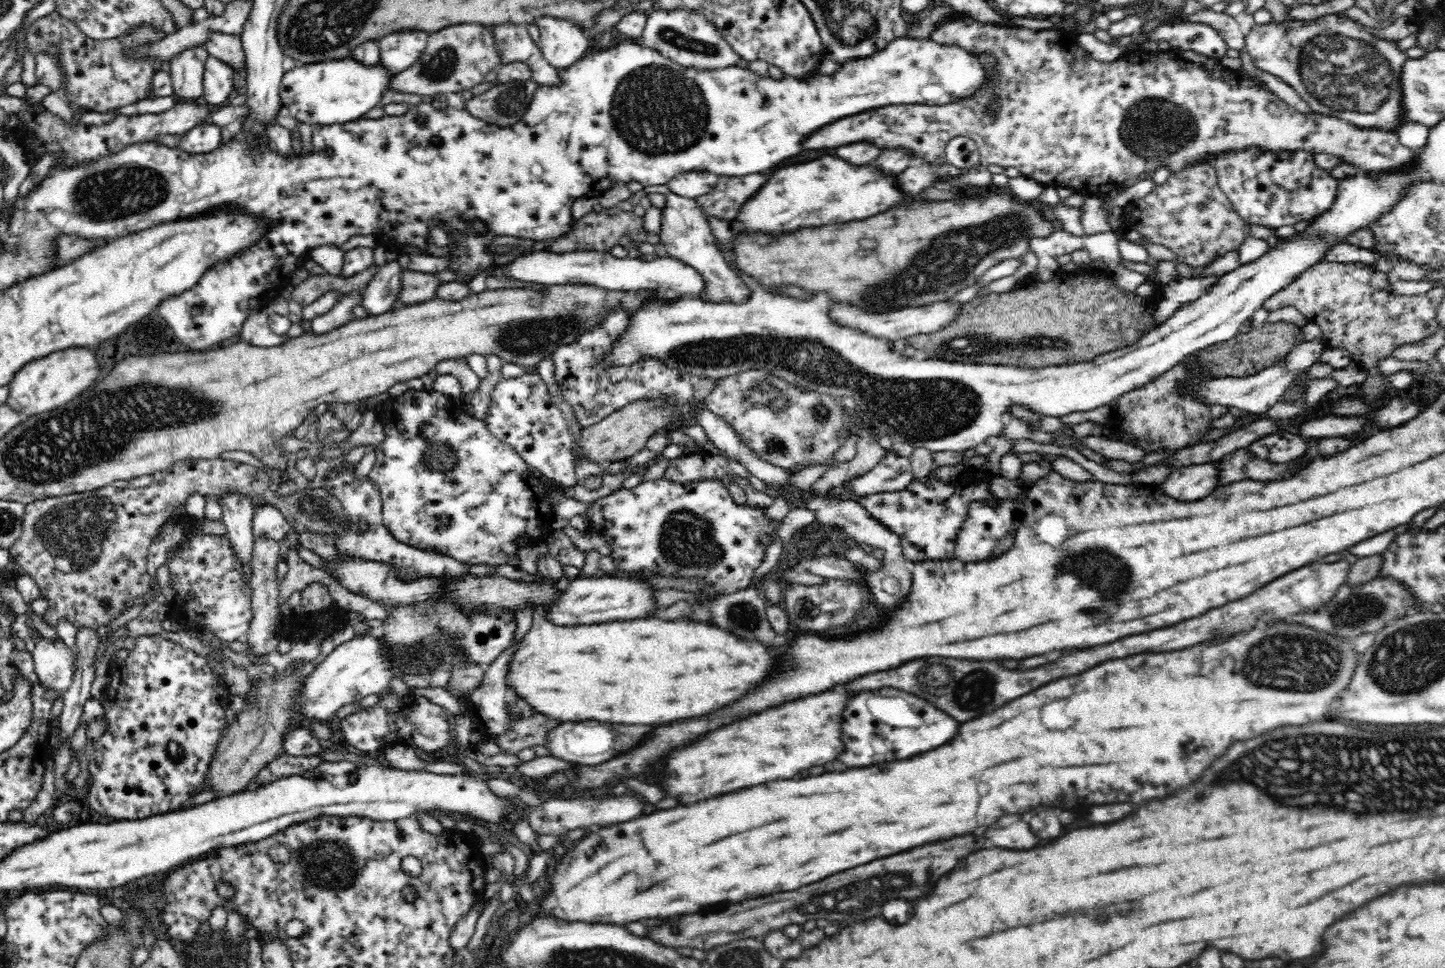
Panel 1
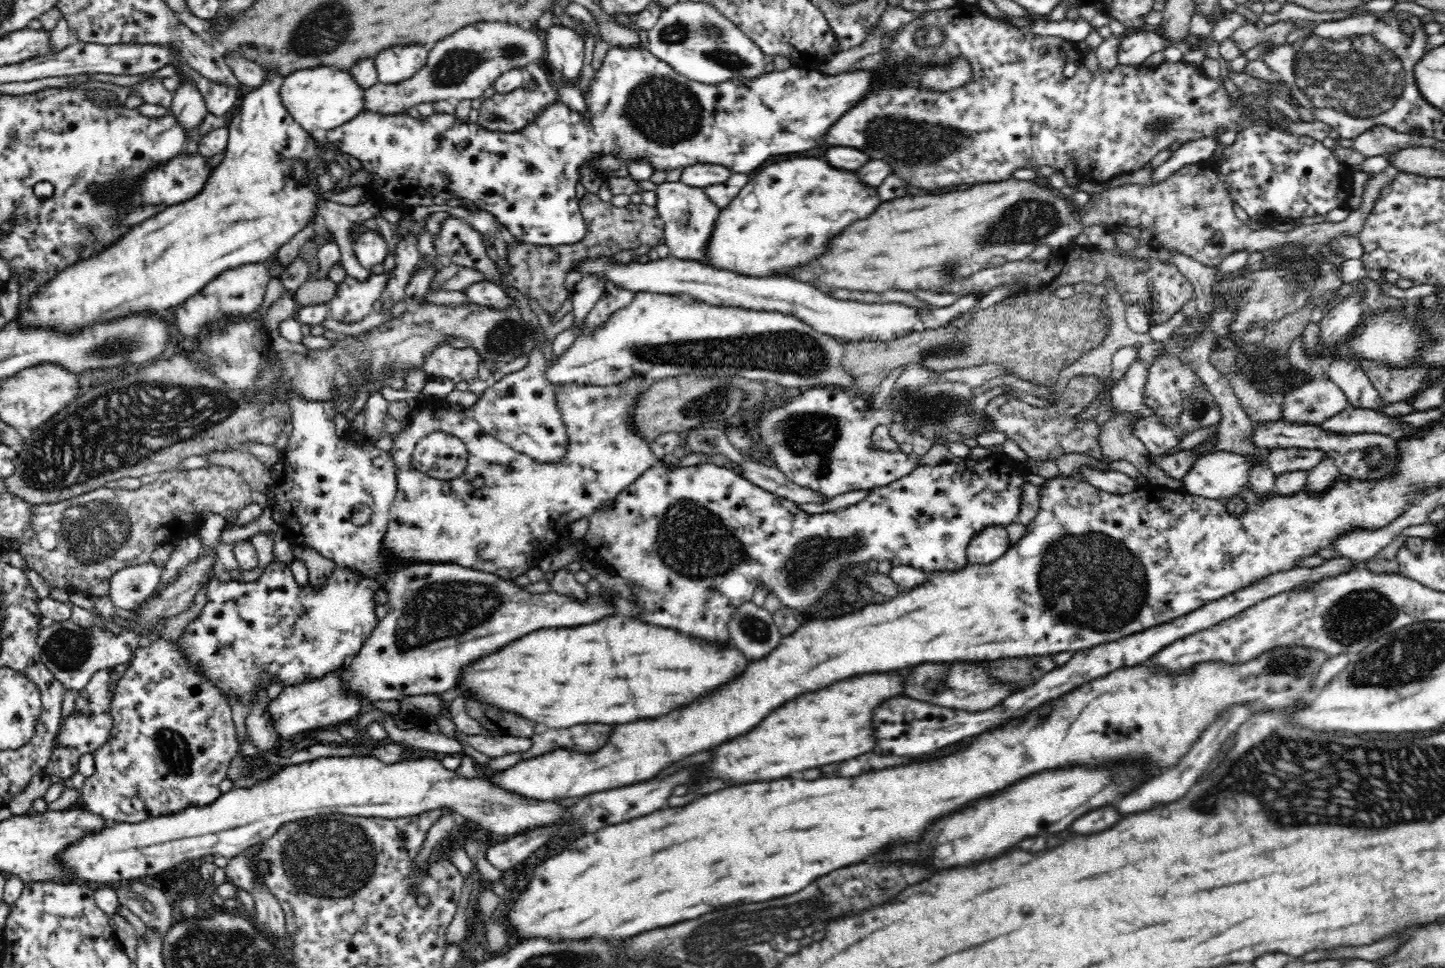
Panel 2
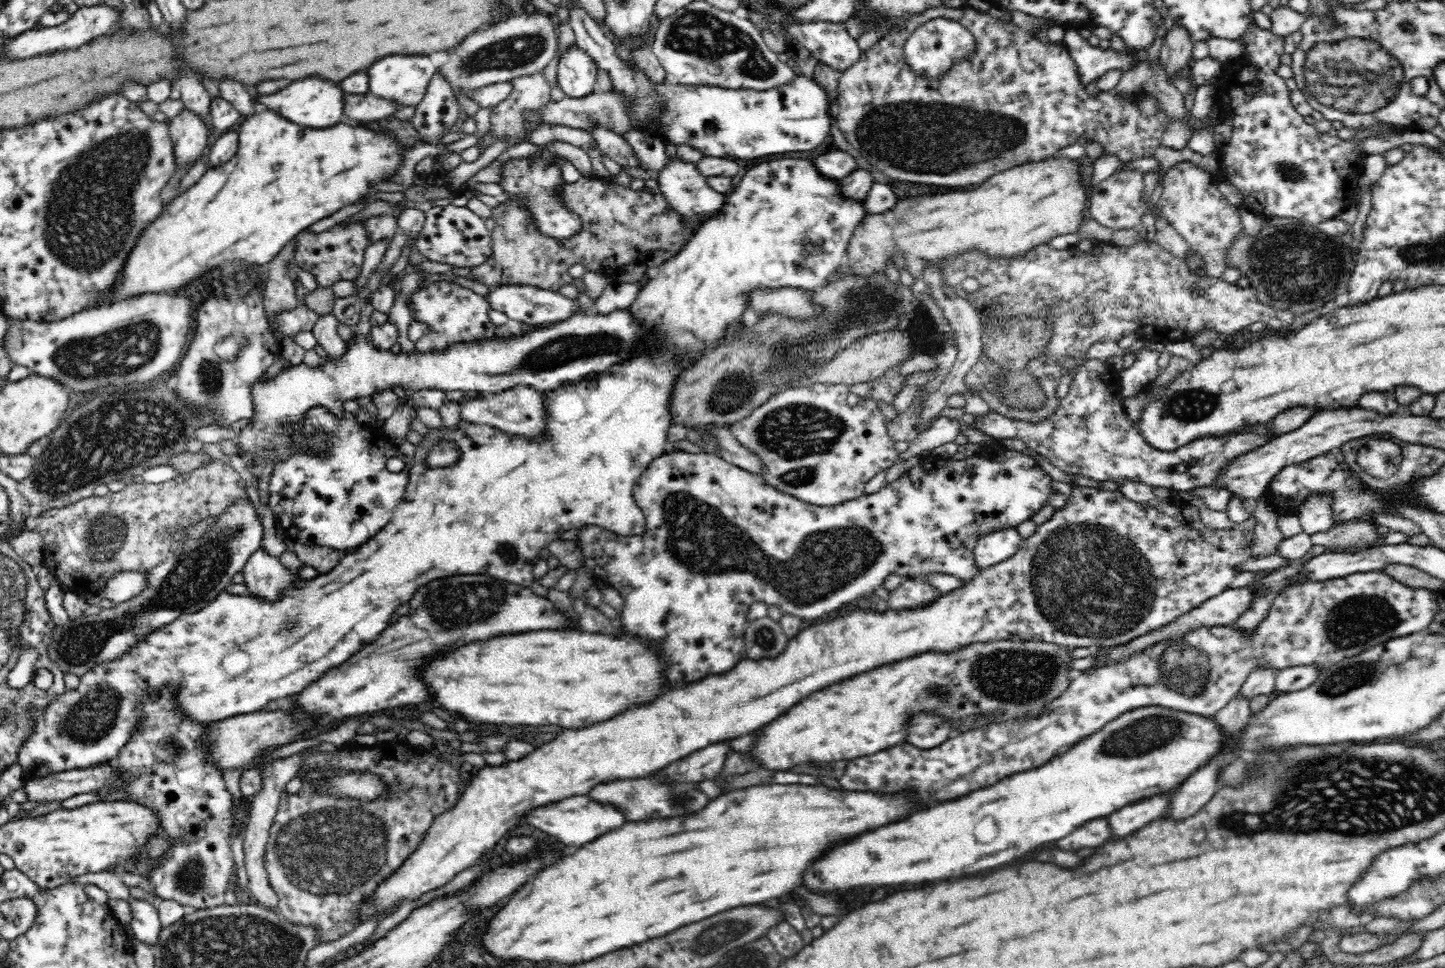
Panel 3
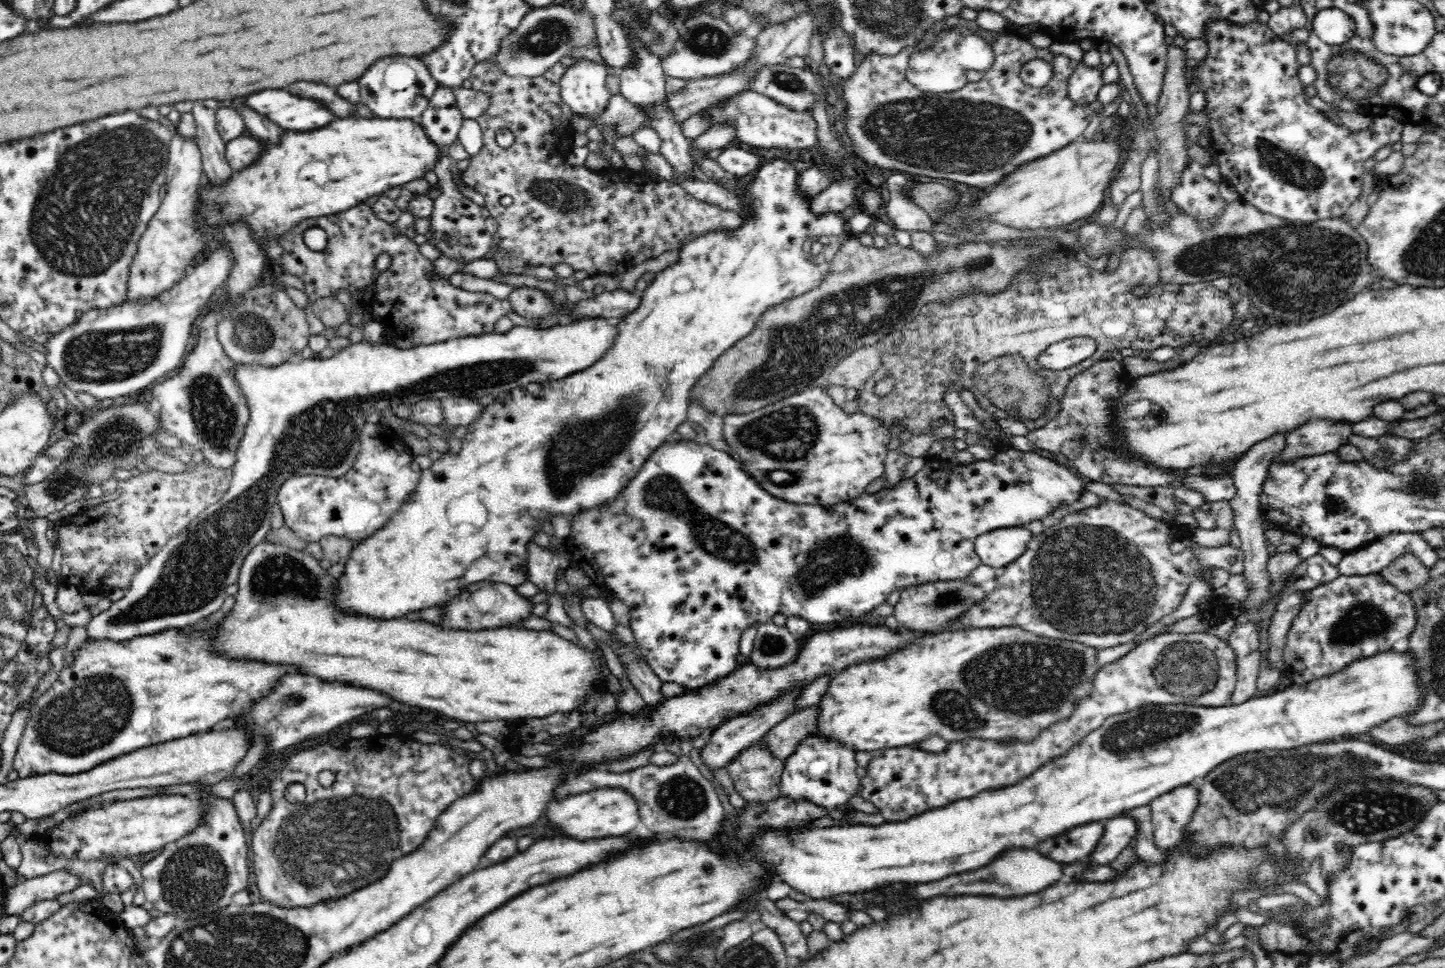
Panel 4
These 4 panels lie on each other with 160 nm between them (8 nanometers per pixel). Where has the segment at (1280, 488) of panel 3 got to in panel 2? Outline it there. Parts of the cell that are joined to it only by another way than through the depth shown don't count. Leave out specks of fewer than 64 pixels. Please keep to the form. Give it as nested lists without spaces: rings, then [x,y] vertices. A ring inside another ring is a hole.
[[[1266,448],[1266,459],[1270,470],[1277,476],[1292,470],[1312,470],[1324,456],[1321,450],[1306,448]]]

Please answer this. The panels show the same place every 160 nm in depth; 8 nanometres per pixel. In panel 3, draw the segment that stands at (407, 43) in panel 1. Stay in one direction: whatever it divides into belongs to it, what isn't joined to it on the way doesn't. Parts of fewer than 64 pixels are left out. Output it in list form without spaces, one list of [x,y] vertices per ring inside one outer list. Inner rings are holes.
[[[412,54],[400,56],[386,56],[382,60],[376,60],[372,64],[372,68],[367,70],[370,83],[370,92],[382,98],[389,98],[399,102],[402,107],[416,106],[423,98],[434,74],[436,74],[436,66],[430,57],[426,54]]]

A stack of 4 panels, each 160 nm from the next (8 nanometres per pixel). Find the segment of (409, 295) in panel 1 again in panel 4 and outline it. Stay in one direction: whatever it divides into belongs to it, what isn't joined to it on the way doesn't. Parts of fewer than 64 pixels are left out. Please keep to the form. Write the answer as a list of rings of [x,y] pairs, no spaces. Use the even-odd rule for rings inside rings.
[[[562,57],[550,70],[547,70],[544,74],[534,78],[528,77],[513,77],[508,76],[498,70],[496,65],[490,65],[485,61],[481,61],[476,64],[472,69],[469,80],[472,83],[471,88],[474,90],[481,90],[491,96],[491,105],[488,110],[484,111],[482,116],[477,118],[480,123],[481,131],[483,132],[483,148],[477,155],[471,157],[469,167],[463,172],[462,181],[464,184],[475,188],[483,194],[484,201],[486,201],[486,207],[490,211],[490,217],[496,219],[498,222],[498,229],[493,234],[493,248],[491,250],[491,260],[496,263],[496,267],[506,275],[522,275],[528,268],[538,268],[538,266],[546,266],[554,270],[554,268],[560,264],[565,264],[575,271],[586,271],[590,276],[594,275],[614,275],[616,274],[616,264],[622,264],[626,268],[633,268],[646,262],[650,259],[656,259],[656,256],[664,254],[668,250],[680,250],[682,246],[688,244],[693,239],[699,238],[702,234],[707,234],[713,231],[735,230],[738,229],[744,222],[745,216],[738,211],[722,209],[715,204],[703,202],[697,200],[692,196],[684,187],[680,184],[672,181],[664,181],[658,183],[654,180],[654,177],[647,175],[643,172],[635,172],[629,169],[627,166],[616,169],[616,178],[612,182],[606,182],[606,172],[596,172],[592,174],[587,167],[568,167],[564,163],[565,152],[572,147],[572,135],[575,133],[572,128],[570,119],[564,122],[562,126],[562,132],[558,136],[554,136],[554,126],[556,122],[560,120],[560,105],[562,104],[562,97],[560,92],[560,78],[562,74],[566,72],[566,68],[570,64],[574,63],[570,57]],[[500,128],[508,128],[510,132],[514,133],[515,142],[509,148],[502,148],[496,143],[496,130]]]

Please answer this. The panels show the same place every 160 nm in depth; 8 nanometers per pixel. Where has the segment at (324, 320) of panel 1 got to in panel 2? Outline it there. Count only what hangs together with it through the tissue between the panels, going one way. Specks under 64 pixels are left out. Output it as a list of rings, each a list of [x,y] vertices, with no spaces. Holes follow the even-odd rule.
[[[370,274],[367,280],[360,282],[356,278],[348,275],[343,282],[337,284],[336,294],[330,301],[330,314],[332,319],[336,322],[344,322],[346,324],[351,322],[358,322],[368,316],[372,311],[374,302],[380,298],[380,292],[384,290],[384,284],[389,280],[388,274]]]

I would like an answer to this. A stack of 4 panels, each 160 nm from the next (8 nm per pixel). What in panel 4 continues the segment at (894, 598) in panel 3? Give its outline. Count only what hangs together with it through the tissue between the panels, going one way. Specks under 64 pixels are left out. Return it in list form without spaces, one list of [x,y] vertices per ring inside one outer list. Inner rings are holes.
[[[949,580],[926,582],[912,586],[906,586],[900,590],[900,600],[893,606],[893,615],[897,622],[905,628],[916,632],[930,632],[938,630],[940,626],[956,620],[968,606],[972,606],[976,600],[984,598],[986,590],[980,586],[970,585],[961,580]]]

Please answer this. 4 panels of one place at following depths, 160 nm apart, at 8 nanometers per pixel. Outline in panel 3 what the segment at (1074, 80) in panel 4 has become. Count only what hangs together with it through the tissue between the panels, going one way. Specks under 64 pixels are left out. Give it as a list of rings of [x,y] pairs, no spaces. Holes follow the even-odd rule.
[[[1075,28],[1066,29],[1062,42],[1069,50],[1070,56],[1076,61],[1078,74],[1084,85],[1090,80],[1100,78],[1108,70],[1130,70],[1141,59],[1128,49],[1116,51],[1111,48],[1101,49],[1099,46],[1092,46]]]

